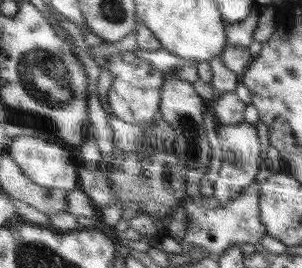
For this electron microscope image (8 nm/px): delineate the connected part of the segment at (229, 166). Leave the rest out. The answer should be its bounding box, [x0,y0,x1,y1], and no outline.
[213,122,264,203]

